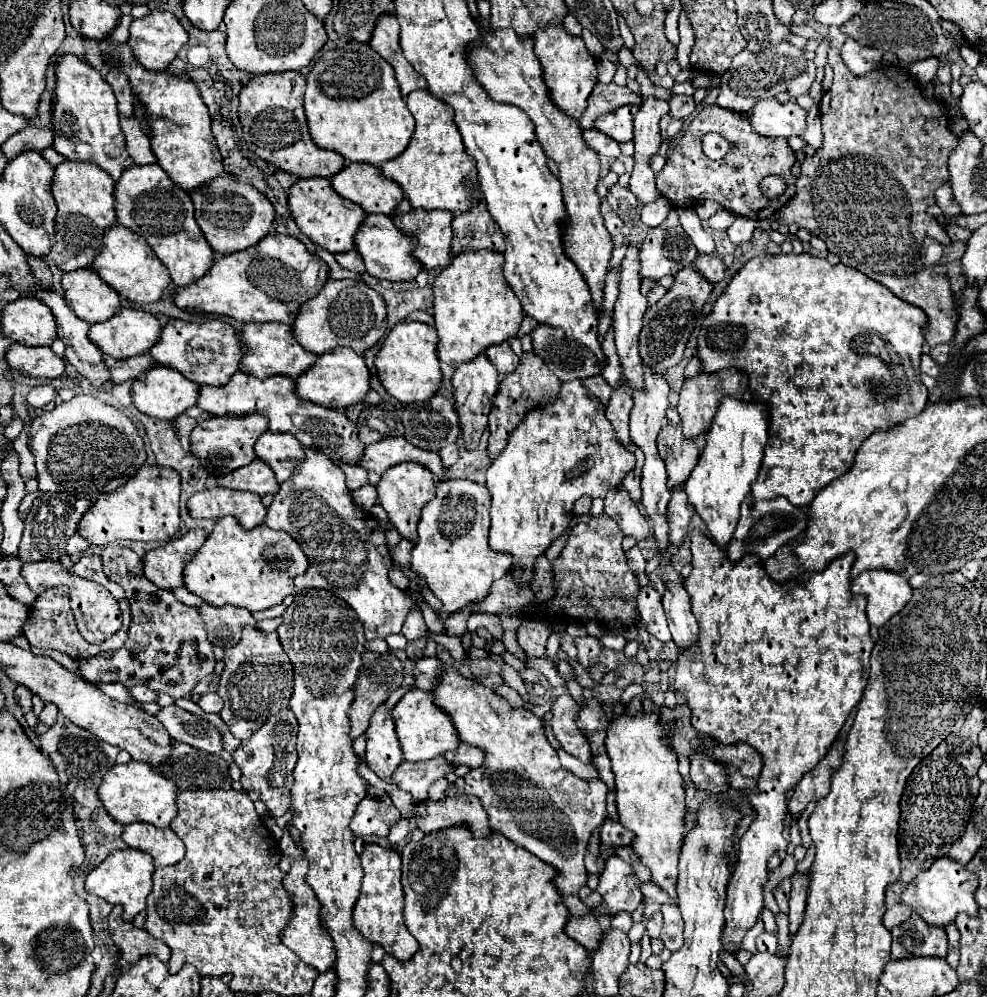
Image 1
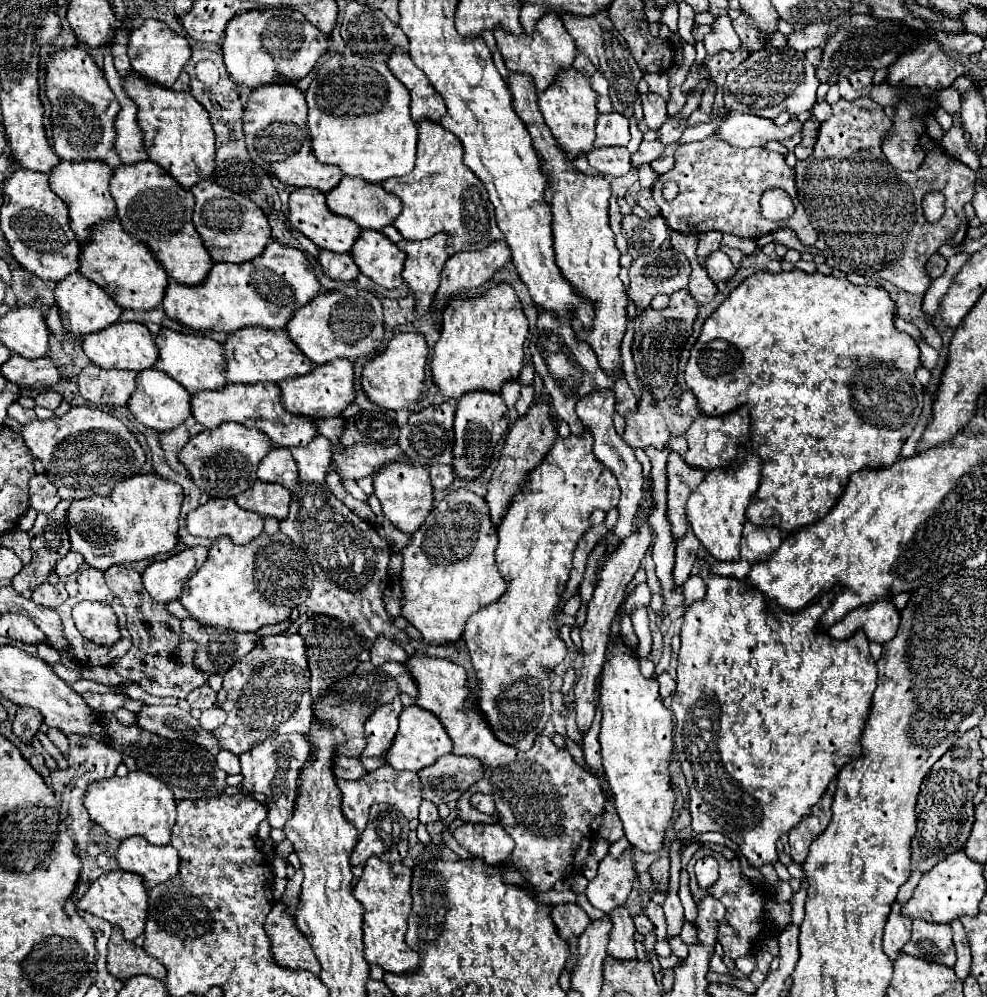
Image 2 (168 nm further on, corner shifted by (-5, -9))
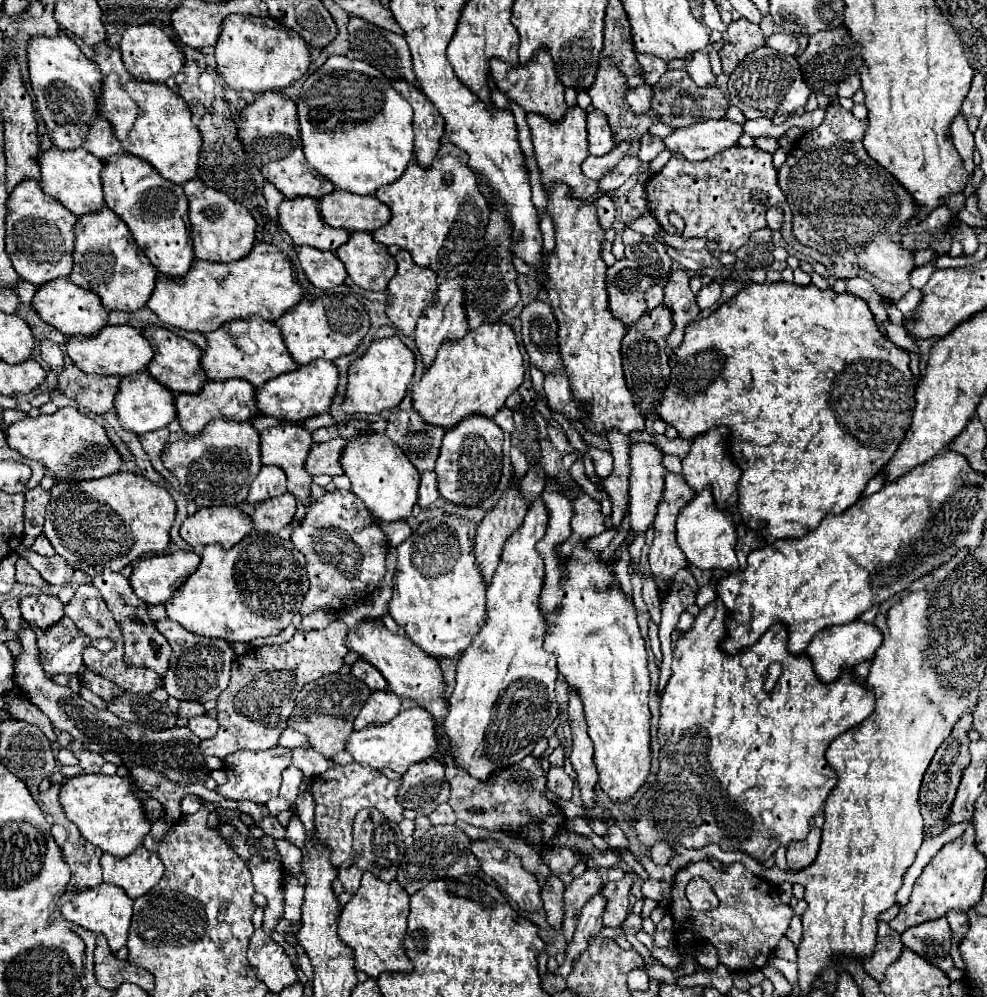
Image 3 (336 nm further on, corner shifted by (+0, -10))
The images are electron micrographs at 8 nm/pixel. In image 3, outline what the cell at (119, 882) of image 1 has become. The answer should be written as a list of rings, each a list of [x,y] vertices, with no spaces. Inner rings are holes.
[[[100,884],[96,888],[88,888],[80,894],[76,894],[70,902],[66,902],[60,908],[60,914],[64,920],[70,920],[94,934],[104,934],[108,940],[108,946],[112,952],[118,952],[128,942],[128,928],[132,918],[132,900],[124,896],[122,888],[116,888],[114,884]]]

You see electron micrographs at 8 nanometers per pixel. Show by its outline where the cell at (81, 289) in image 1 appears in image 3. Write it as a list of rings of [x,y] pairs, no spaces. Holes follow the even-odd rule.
[[[60,278],[60,280],[52,280],[48,284],[42,284],[32,298],[32,308],[46,324],[54,326],[64,336],[76,336],[76,334],[92,336],[102,326],[108,324],[108,312],[100,304],[100,298],[94,292],[88,292],[88,290],[72,284],[72,280],[68,280],[68,278]]]

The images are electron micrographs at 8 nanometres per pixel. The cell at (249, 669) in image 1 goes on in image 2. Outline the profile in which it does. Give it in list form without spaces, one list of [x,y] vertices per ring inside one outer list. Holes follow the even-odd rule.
[[[275,635],[263,637],[257,647],[239,659],[225,675],[223,675],[223,689],[227,691],[227,699],[219,705],[227,713],[227,721],[217,727],[213,733],[219,741],[221,749],[227,749],[235,755],[249,751],[257,743],[263,743],[269,735],[283,735],[283,733],[307,733],[313,721],[311,711],[311,695],[309,695],[309,669],[305,663],[305,643],[299,635]]]

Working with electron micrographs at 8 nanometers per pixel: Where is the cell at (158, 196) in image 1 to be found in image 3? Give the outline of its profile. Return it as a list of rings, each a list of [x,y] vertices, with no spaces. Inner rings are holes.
[[[114,154],[104,164],[102,190],[106,206],[126,222],[136,244],[158,272],[170,278],[178,278],[188,272],[194,262],[194,250],[190,240],[188,204],[182,186],[162,178],[152,164],[138,156]]]

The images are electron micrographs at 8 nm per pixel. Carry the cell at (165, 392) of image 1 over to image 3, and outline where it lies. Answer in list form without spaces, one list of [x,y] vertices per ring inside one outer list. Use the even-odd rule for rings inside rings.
[[[144,370],[124,376],[116,394],[116,416],[124,430],[134,432],[138,436],[154,432],[158,428],[166,428],[176,418],[174,396],[162,384],[156,384],[156,380],[152,380],[152,376],[148,376],[148,372]]]

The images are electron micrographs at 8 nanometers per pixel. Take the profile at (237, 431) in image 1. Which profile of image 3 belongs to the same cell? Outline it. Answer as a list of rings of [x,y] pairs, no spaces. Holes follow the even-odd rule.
[[[212,420],[200,434],[168,444],[162,454],[162,462],[178,478],[182,494],[188,500],[194,500],[196,506],[238,506],[240,502],[246,500],[248,488],[250,488],[252,480],[258,476],[258,470],[262,468],[258,436],[260,434],[256,432],[256,428],[252,428],[248,422]]]

